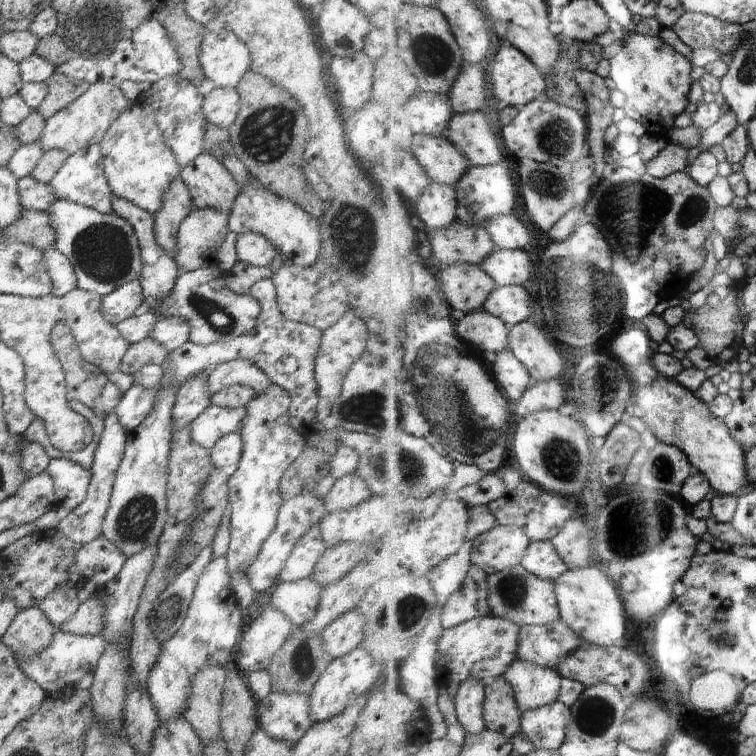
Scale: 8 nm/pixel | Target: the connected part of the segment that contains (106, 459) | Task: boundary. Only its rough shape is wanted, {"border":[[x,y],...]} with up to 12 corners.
{"border":[[114,412],[94,451],[87,497],[58,523],[76,545],[102,534],[127,432]]}

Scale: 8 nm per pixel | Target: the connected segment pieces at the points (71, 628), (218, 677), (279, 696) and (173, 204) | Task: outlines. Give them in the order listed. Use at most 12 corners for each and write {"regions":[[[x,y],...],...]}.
{"regions":[[[100,591],[81,602],[76,614],[58,629],[100,635],[104,604]],[[223,667],[192,676],[182,716],[204,744],[221,737]],[[271,691],[259,726],[295,744],[312,726],[309,695]],[[175,178],[154,215],[156,244],[173,261],[180,223],[193,209]]]}

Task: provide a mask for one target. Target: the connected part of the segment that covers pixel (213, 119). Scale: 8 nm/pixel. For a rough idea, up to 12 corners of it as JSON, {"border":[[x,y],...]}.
{"border":[[214,88],[204,97],[202,116],[228,129],[236,120],[239,94]]}

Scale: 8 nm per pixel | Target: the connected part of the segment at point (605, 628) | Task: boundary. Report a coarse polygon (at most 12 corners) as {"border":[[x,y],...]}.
{"border":[[600,568],[556,581],[564,622],[604,648],[624,640],[624,602]]}

